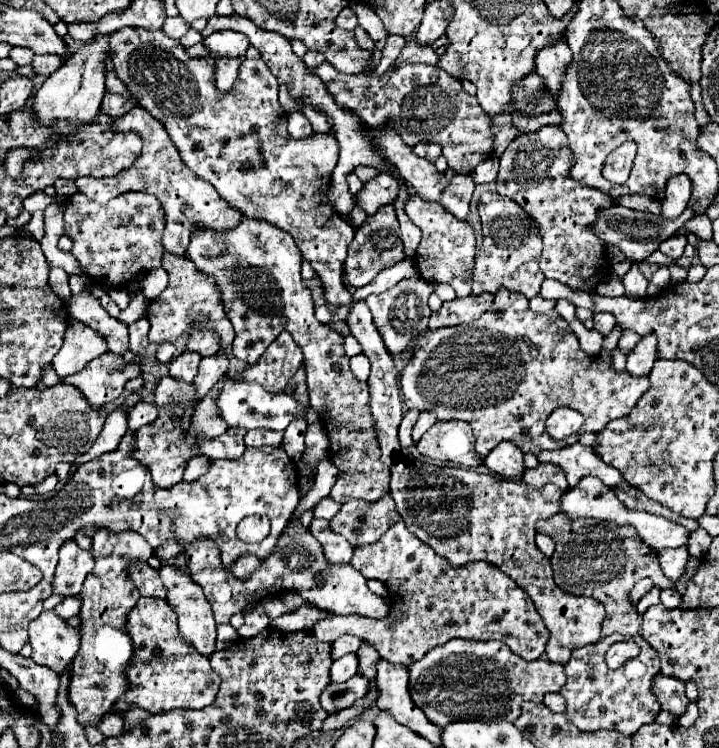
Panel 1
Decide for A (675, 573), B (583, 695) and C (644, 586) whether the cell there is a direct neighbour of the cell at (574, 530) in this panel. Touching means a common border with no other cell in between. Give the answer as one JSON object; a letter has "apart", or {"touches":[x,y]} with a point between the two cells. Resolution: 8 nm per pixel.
{"A":{"touches":[657,558]},"B":{"touches":[618,633]},"C":{"touches":[630,592]}}

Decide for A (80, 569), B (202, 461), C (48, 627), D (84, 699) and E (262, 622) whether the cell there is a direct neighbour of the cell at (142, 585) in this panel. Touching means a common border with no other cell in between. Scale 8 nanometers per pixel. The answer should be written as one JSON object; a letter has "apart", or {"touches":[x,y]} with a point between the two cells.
{"A":"apart","B":"apart","C":"apart","D":{"touches":[132,580]},"E":"apart"}

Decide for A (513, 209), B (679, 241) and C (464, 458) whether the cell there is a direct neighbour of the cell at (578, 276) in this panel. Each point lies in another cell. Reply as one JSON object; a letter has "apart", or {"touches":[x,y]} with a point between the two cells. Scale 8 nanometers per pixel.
{"A":{"touches":[534,221]},"B":"apart","C":"apart"}

